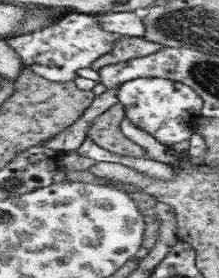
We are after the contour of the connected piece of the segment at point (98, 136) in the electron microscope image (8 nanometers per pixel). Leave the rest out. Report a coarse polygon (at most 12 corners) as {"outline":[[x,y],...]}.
{"outline":[[123,103],[92,122],[85,139],[112,154],[150,159],[123,135]]}

